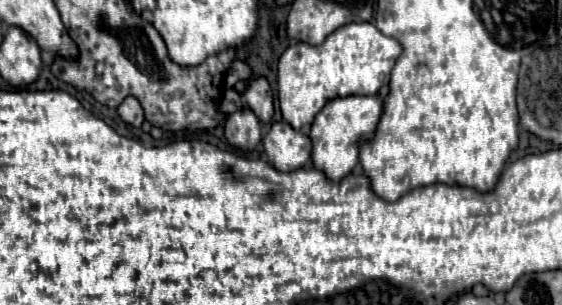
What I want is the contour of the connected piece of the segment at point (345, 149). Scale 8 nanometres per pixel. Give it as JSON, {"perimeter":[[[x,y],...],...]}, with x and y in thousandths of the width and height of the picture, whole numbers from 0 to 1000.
{"perimeter":[[[617,315],[582,334],[578,354],[560,380],[550,439],[557,466],[553,518],[560,551],[578,564],[593,597],[610,590],[639,531],[642,472],[664,452],[678,374],[681,374],[681,328],[674,315]]]}

